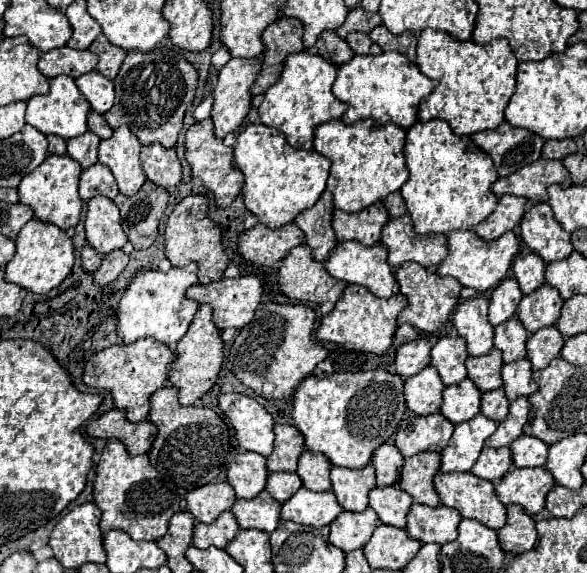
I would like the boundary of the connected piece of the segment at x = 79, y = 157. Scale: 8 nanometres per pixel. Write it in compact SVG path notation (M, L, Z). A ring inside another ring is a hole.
M86 131L84 135L68 141L68 157L78 161L82 169L86 169L98 161L98 143L100 137L96 137L96 133Z

